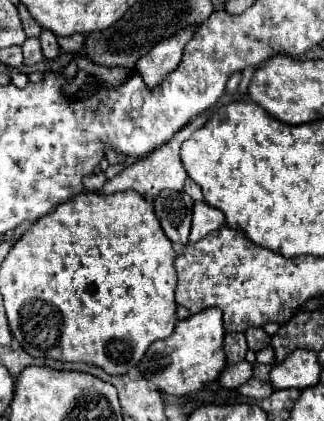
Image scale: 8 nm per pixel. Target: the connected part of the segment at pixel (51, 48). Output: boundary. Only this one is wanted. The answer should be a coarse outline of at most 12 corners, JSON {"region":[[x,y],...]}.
{"region":[[42,30],[40,44],[44,58],[56,58],[60,46],[50,30]]}

